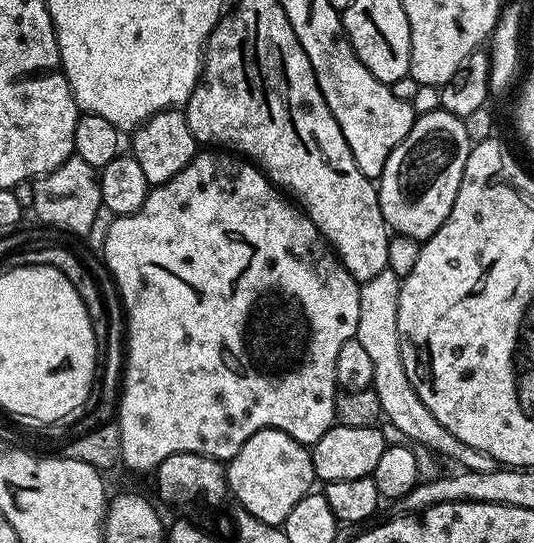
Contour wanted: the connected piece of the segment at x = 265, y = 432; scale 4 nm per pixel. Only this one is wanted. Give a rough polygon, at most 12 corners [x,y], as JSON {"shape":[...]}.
{"shape":[[264,428],[228,461],[232,499],[281,526],[314,487],[313,454]]}

